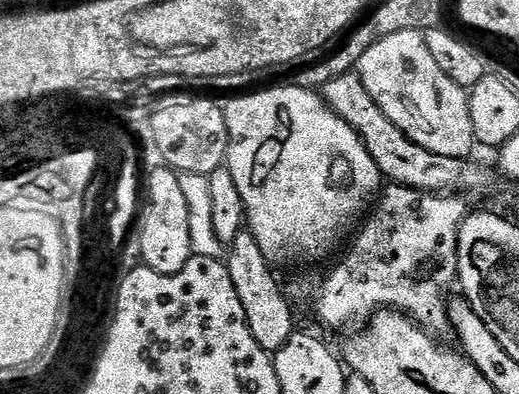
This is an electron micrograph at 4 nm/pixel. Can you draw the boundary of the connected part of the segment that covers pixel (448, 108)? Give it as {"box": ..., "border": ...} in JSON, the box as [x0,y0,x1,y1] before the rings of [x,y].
{"box":[359,30,474,160],"border":[[[399,30],[399,34],[375,42],[375,46],[363,54],[359,75],[379,110],[383,110],[411,142],[447,158],[464,160],[474,155],[469,93],[443,74],[431,50],[427,50],[424,31]]]}

